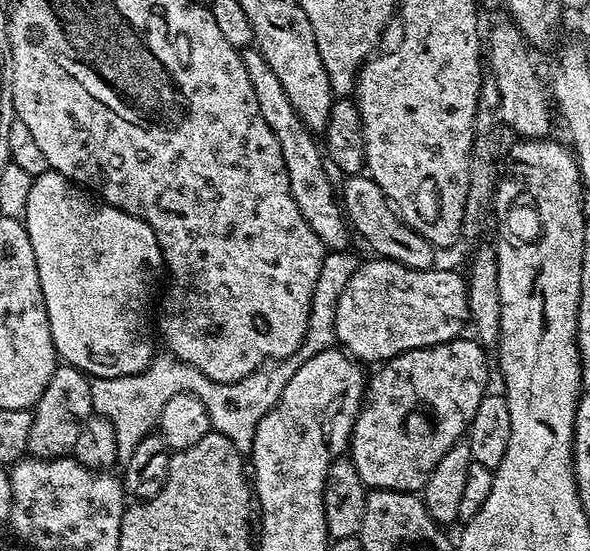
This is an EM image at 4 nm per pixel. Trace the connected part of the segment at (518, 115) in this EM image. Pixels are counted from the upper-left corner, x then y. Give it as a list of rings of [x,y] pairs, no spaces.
[[[506,20],[507,22],[499,22],[496,24],[495,27],[491,30],[491,35],[486,35],[485,38],[485,46],[487,49],[487,46],[489,49],[491,49],[491,66],[489,62],[489,74],[490,77],[493,77],[497,80],[497,92],[501,92],[501,116],[503,117],[503,124],[507,127],[508,131],[512,135],[515,134],[515,136],[518,136],[520,139],[524,138],[545,138],[548,137],[552,132],[551,130],[551,112],[553,116],[553,108],[552,105],[549,103],[549,96],[548,93],[545,91],[545,82],[543,79],[543,82],[541,79],[539,79],[539,74],[537,71],[535,71],[535,62],[533,59],[531,59],[532,51],[529,49],[529,43],[526,38],[523,37],[522,30],[519,29],[518,26],[515,25],[514,21]]]

